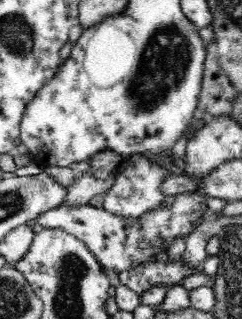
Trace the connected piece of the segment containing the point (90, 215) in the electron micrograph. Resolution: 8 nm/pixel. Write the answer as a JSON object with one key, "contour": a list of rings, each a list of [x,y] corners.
{"contour":[[[190,193],[176,196],[166,196],[165,201],[154,210],[149,210],[140,217],[118,215],[92,205],[70,206],[66,201],[59,207],[51,208],[48,212],[37,217],[38,223],[48,229],[62,229],[66,233],[74,234],[86,245],[103,267],[121,274],[134,266],[158,260],[160,254],[166,252],[179,238],[186,240],[199,221],[210,214],[207,208],[206,194]]]}

